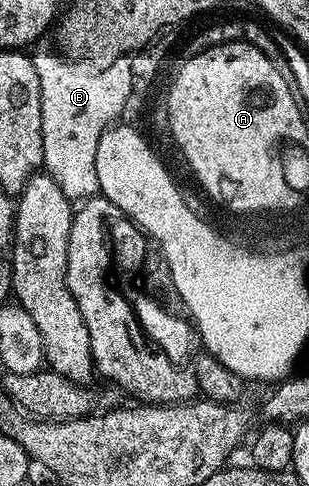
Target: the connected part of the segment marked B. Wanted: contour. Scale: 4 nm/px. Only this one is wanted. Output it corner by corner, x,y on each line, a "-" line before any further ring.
41,49
38,53
32,54
35,71
39,75
39,91
41,92
41,126
43,127
43,159
45,160
43,169
51,179
55,179
55,183
59,183
63,195
67,195
74,203
80,203
90,197
98,196
99,175
95,175
95,151
99,151
101,136
120,118
117,116
124,111
125,104
133,97
131,63
128,56
123,56
107,67
86,67
60,52
54,52

